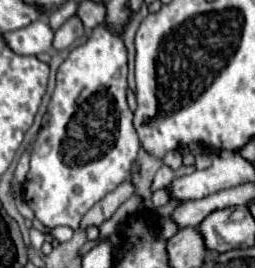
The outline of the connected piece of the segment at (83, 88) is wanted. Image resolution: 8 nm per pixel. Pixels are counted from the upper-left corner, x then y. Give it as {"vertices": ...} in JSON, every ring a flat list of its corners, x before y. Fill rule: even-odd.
{"vertices":[[98,25,88,41,82,47,70,51,68,59,60,65,56,75,56,89,52,93,48,113,48,125,38,133,38,139,30,157,30,171,24,183,24,201,34,211,36,219,42,221,44,227,70,227,78,229,80,219,86,211,104,199,106,193,114,191,118,185,130,181,132,165,136,161,140,141,136,131,132,129,132,111,126,103,126,87,128,87,128,61,126,47,120,35,112,35,108,29]]}

